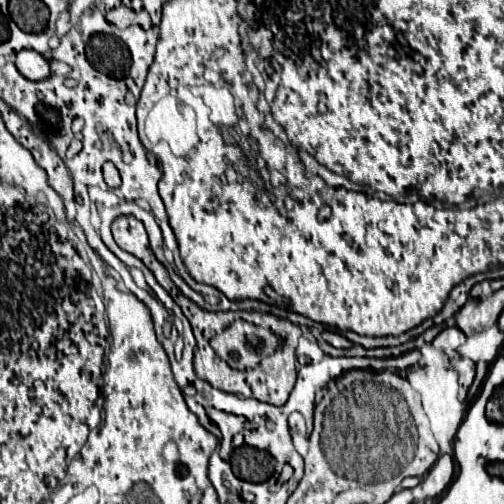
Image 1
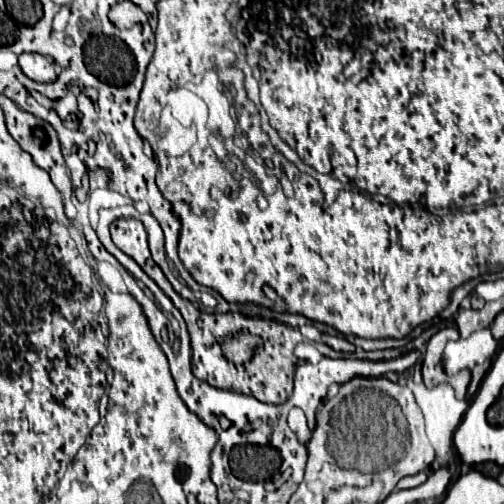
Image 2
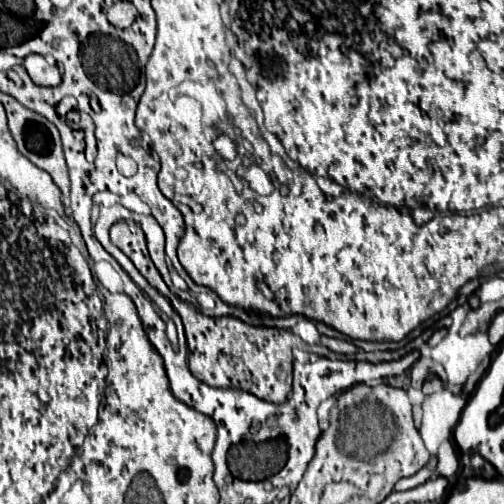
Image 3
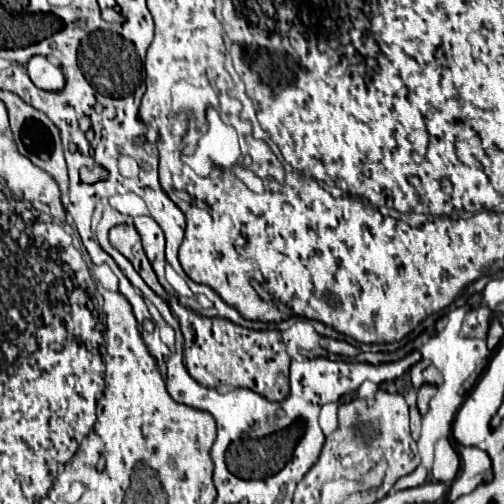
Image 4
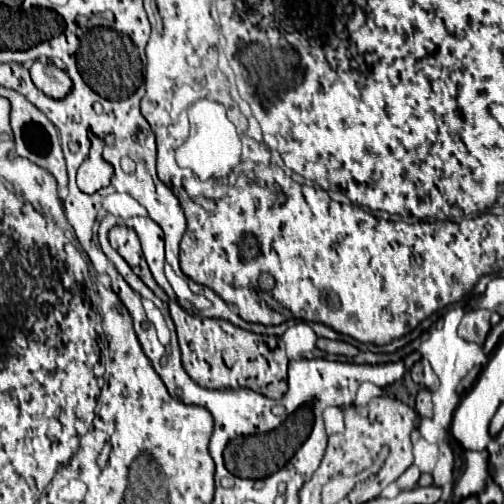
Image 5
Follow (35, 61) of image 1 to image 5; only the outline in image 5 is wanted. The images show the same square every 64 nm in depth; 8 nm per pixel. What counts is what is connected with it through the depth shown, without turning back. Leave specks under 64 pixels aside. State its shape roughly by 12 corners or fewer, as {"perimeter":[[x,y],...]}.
{"perimeter":[[36,60],[32,82],[56,100],[72,88],[70,76],[50,62]]}

